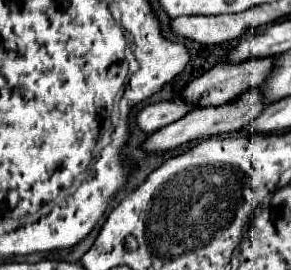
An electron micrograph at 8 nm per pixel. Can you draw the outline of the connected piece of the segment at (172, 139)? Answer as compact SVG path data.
M258 87L248 89L248 93L244 93L244 97L238 97L234 101L228 101L228 103L224 103L220 107L200 107L200 109L194 109L192 113L188 113L188 117L182 117L174 125L166 125L164 129L152 133L148 137L148 141L144 143L144 149L146 151L168 151L168 149L180 147L182 143L188 143L188 141L206 139L206 137L222 135L222 133L236 133L236 131L244 129L248 123L252 123L254 119L258 119L260 113L266 107L268 107L268 101L258 91Z

